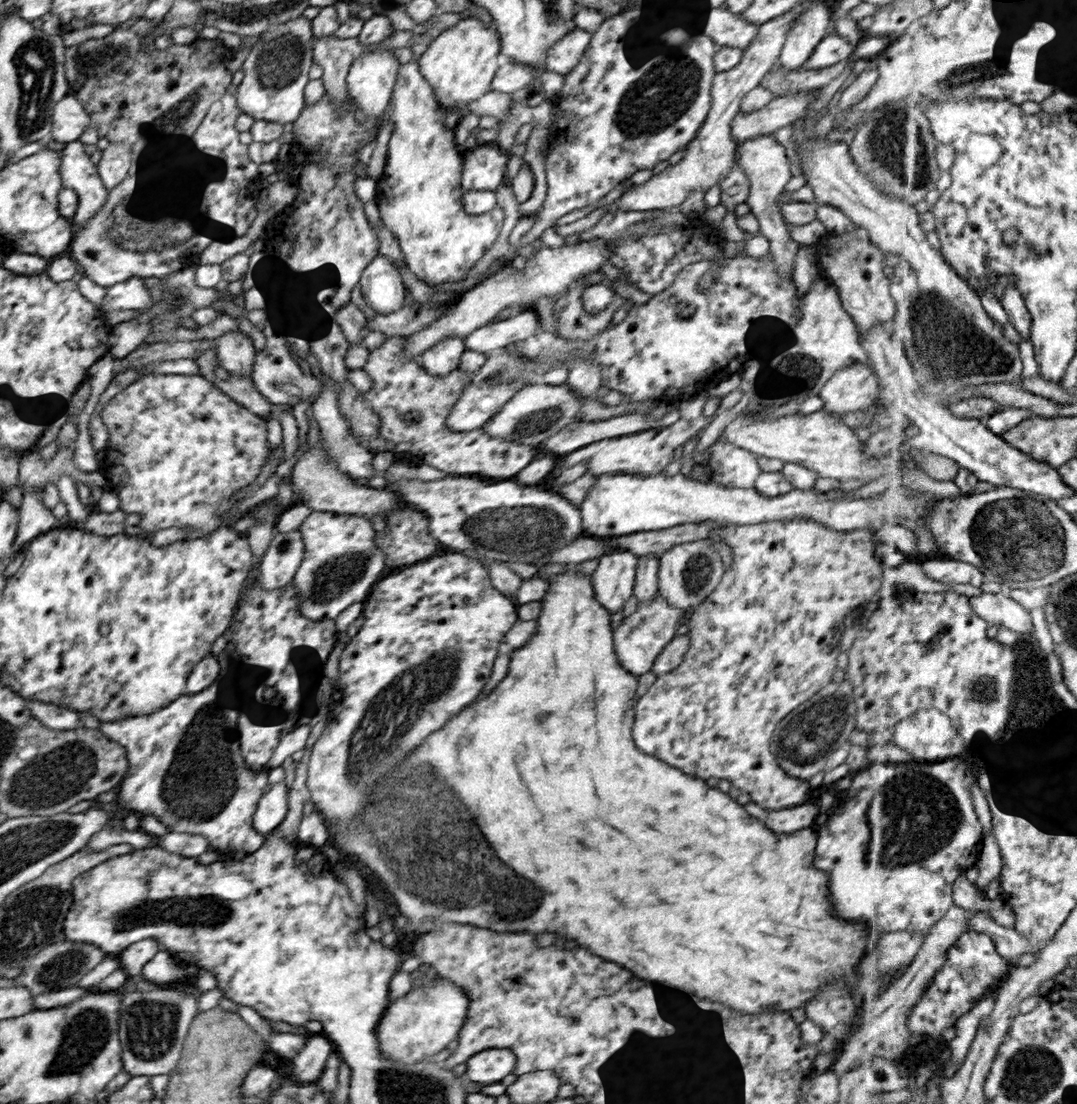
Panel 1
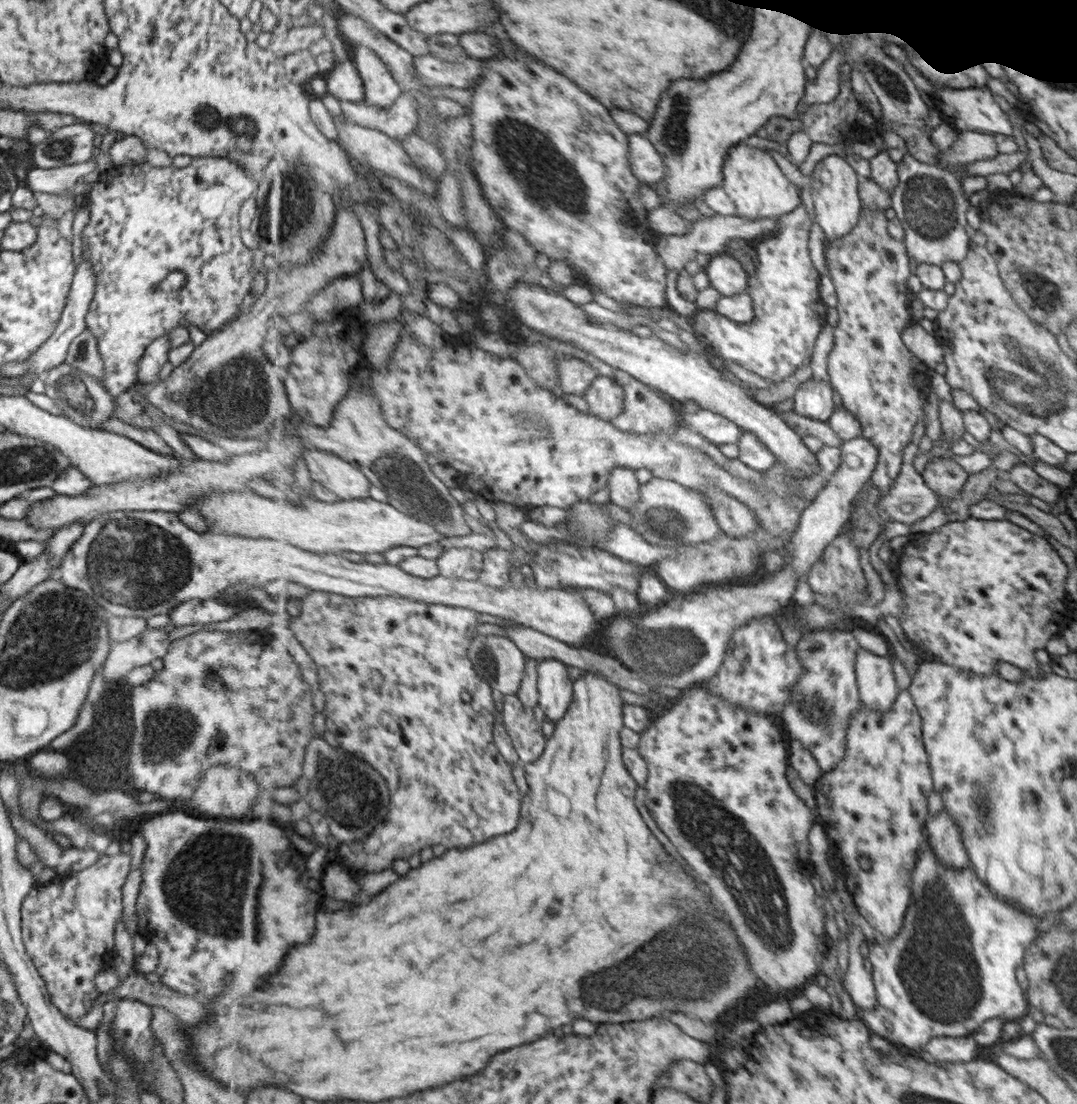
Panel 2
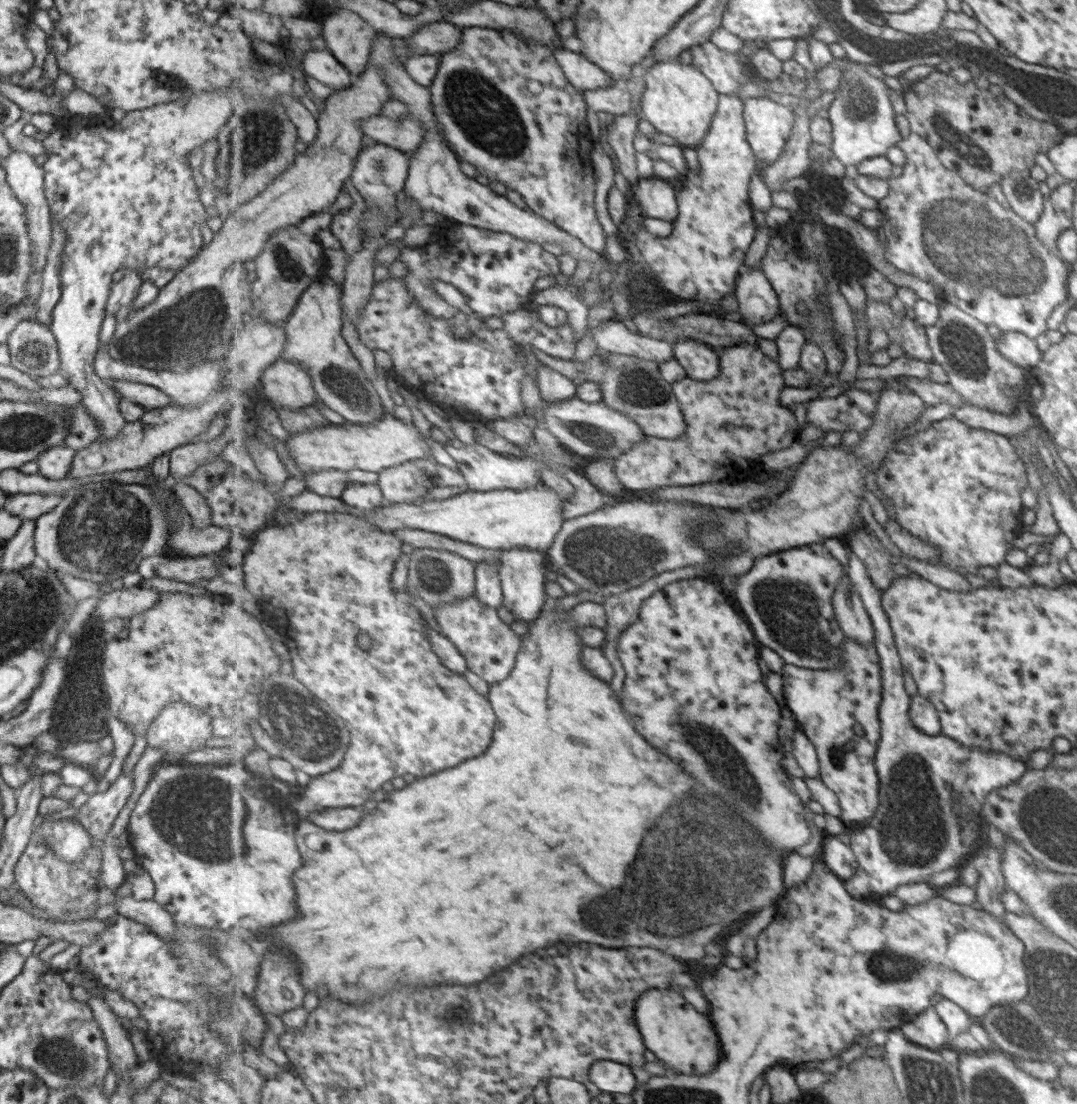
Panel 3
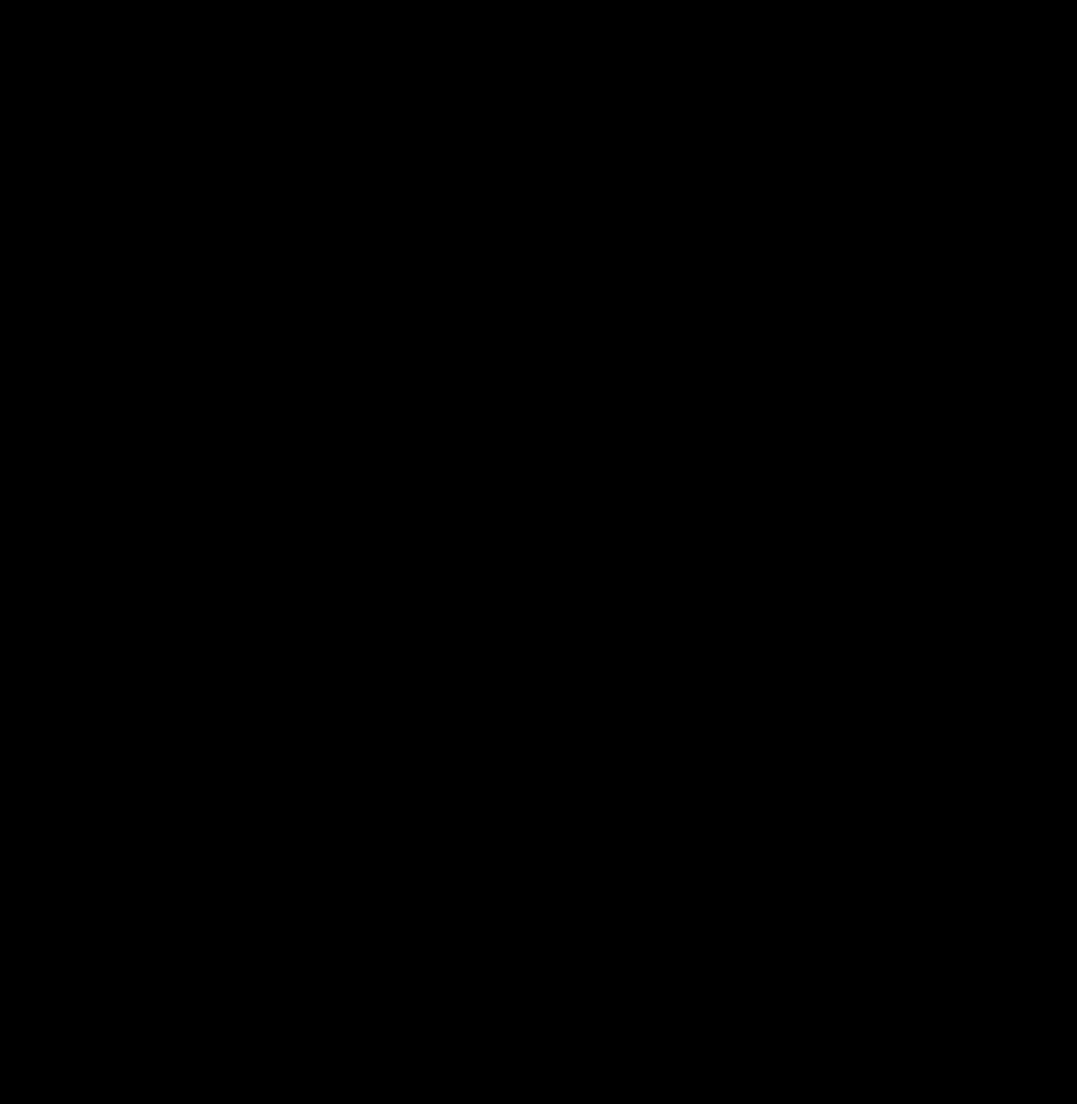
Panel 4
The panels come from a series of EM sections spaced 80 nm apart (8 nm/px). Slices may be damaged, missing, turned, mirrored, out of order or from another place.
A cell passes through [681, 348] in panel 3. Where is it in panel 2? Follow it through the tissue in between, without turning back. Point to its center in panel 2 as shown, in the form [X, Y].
[755, 454]

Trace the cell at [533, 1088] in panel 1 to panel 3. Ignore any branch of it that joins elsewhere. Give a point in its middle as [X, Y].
[571, 1096]

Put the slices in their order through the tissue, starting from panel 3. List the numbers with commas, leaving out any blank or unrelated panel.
3, 1, 2

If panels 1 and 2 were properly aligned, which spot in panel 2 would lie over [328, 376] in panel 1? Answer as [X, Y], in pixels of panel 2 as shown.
[855, 487]

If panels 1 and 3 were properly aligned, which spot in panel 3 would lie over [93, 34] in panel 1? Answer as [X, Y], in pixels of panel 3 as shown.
[1055, 69]

